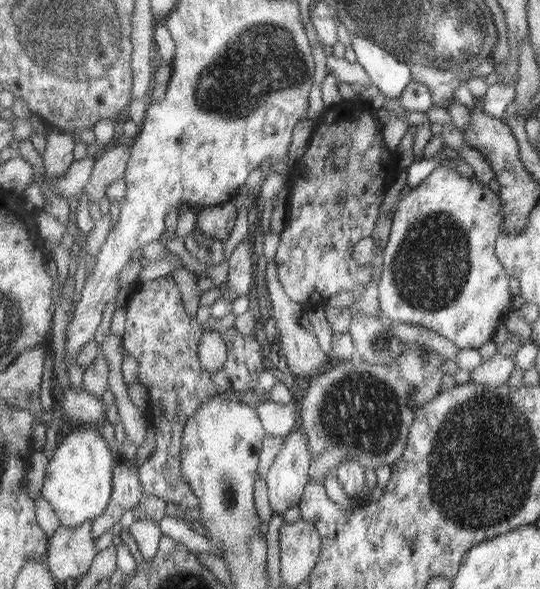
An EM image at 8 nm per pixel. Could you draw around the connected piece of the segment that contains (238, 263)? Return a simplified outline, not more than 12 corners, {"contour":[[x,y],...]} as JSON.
{"contour":[[245,237],[228,259],[229,292],[247,296],[255,272],[255,240]]}

